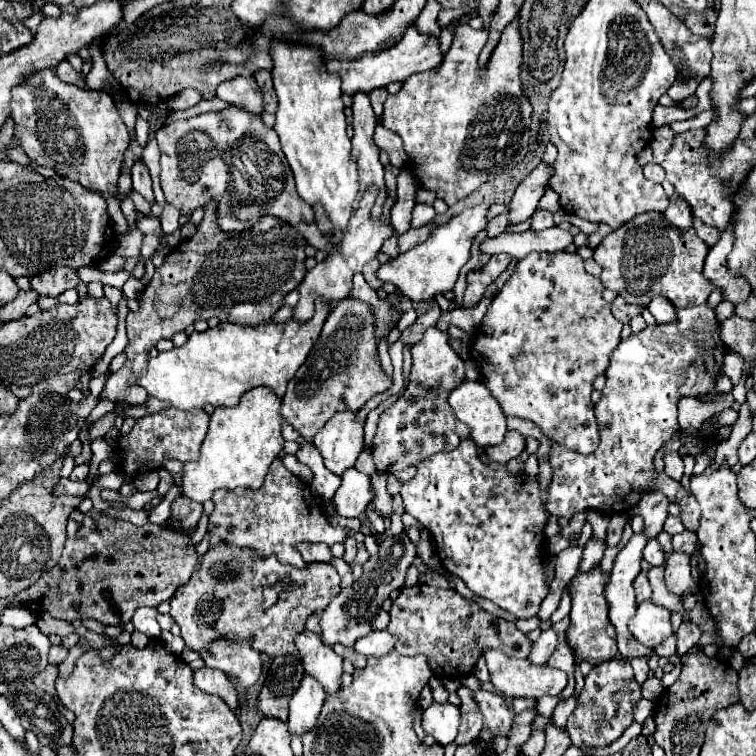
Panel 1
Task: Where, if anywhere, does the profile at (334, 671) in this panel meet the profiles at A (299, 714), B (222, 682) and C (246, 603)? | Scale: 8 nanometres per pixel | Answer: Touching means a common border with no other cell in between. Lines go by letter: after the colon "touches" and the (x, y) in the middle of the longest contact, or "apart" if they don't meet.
A: touches (318, 681)
B: apart
C: touches (295, 643)

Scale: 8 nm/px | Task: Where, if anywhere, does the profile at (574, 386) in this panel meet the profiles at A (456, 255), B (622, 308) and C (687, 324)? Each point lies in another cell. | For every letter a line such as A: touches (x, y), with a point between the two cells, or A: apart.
A: apart
B: touches (615, 316)
C: touches (598, 433)

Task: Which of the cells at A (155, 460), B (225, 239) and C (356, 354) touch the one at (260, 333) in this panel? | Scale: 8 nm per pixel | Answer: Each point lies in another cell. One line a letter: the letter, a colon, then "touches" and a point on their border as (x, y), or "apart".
A: touches (186, 410)
B: touches (140, 376)
C: touches (308, 354)

